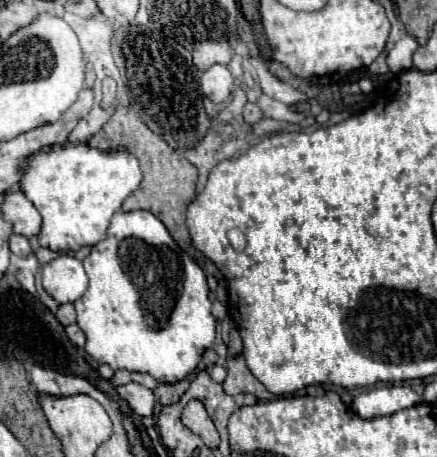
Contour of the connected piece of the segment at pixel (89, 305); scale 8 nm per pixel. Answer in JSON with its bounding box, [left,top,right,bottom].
[75,210,217,384]

